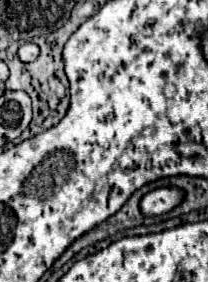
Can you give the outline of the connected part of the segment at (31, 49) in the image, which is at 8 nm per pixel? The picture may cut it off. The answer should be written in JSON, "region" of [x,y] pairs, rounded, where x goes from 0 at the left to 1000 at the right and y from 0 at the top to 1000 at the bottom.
{"region":[[[106,156],[96,170],[87,170],[87,206],[106,213],[106,220],[154,220],[154,213],[173,213],[192,199],[192,170],[173,163],[173,156]]]}

